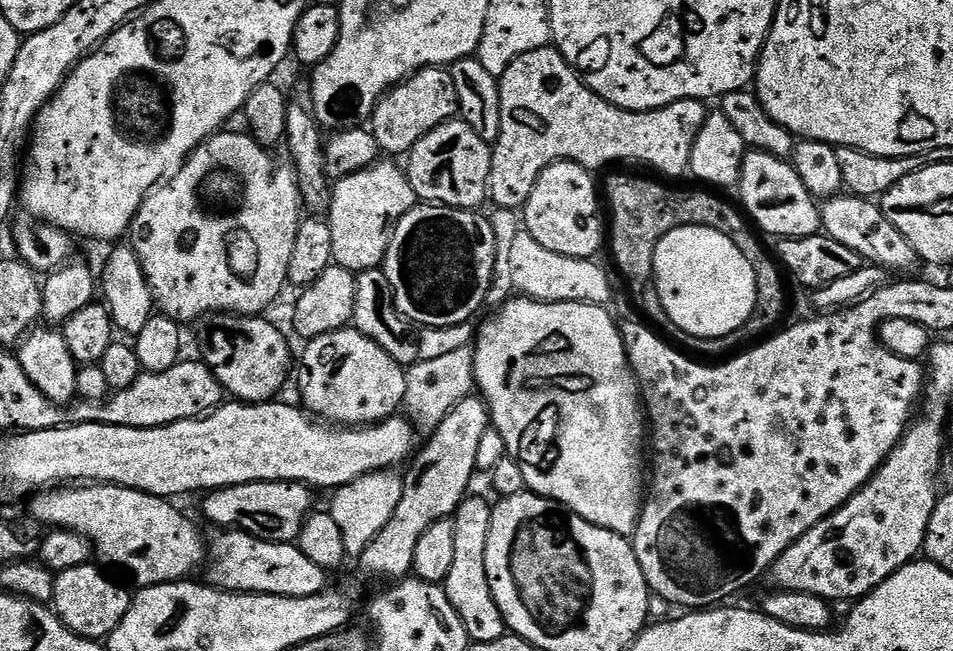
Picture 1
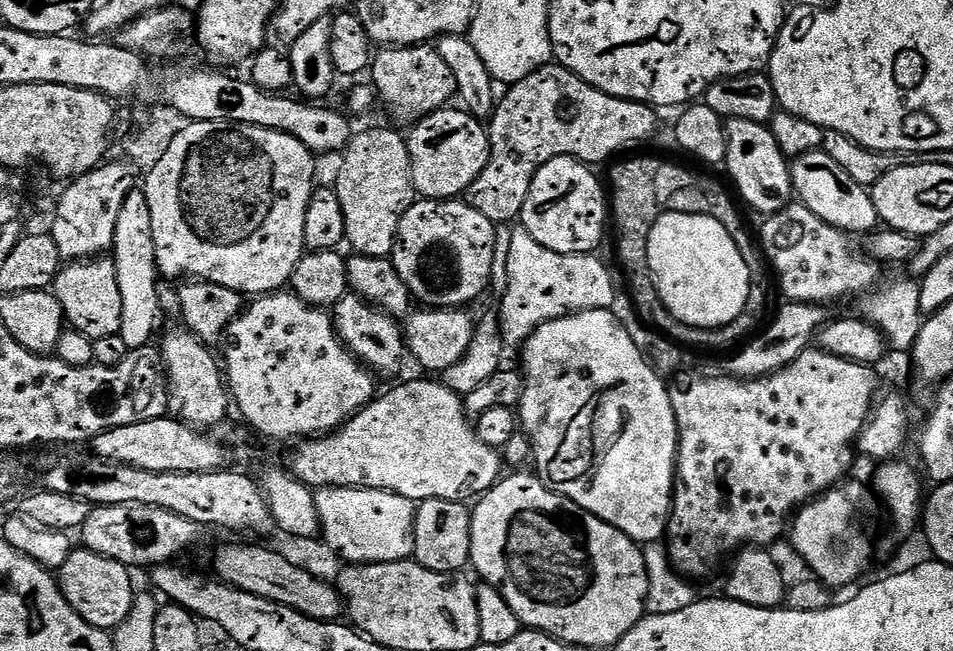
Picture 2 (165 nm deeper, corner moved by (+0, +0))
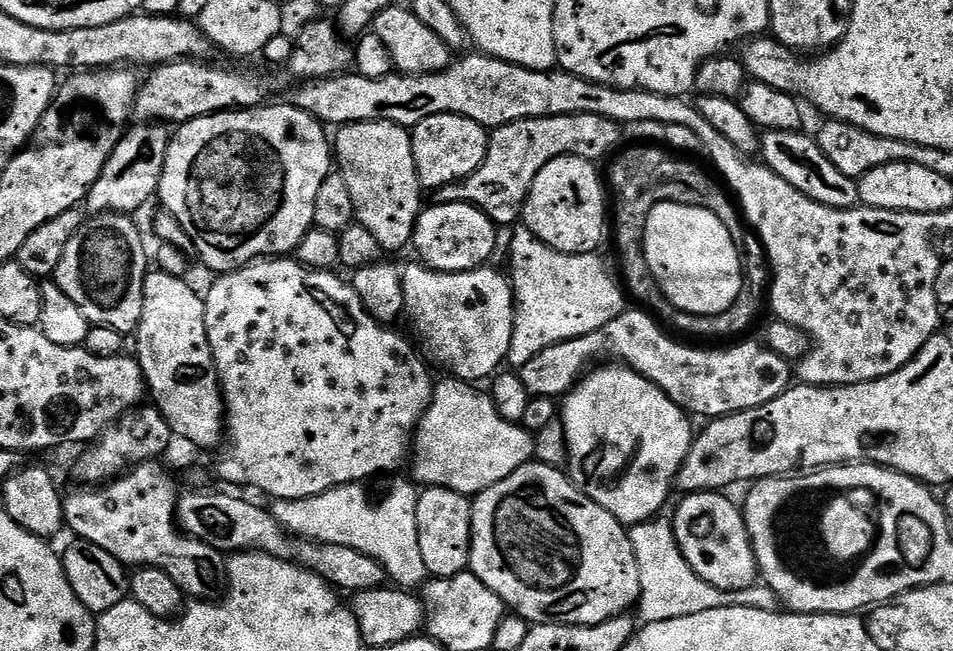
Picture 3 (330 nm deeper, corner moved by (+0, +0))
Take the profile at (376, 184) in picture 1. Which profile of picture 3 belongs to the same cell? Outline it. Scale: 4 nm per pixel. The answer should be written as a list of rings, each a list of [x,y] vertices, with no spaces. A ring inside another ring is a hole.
[[[371,120],[345,124],[337,132],[340,133],[334,136],[334,160],[346,178],[356,211],[355,223],[366,226],[366,230],[378,238],[378,246],[382,246],[385,253],[407,249],[422,211],[422,189],[414,166],[411,131],[401,124]]]

